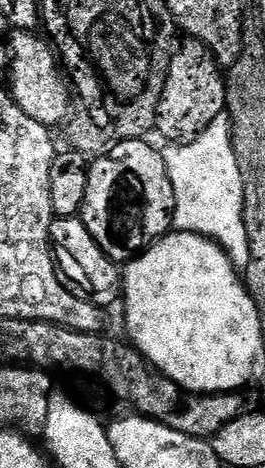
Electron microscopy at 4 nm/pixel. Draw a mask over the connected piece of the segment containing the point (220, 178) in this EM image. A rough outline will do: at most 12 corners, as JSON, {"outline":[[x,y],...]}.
{"outline":[[228,113],[163,150],[173,226],[249,265]]}

